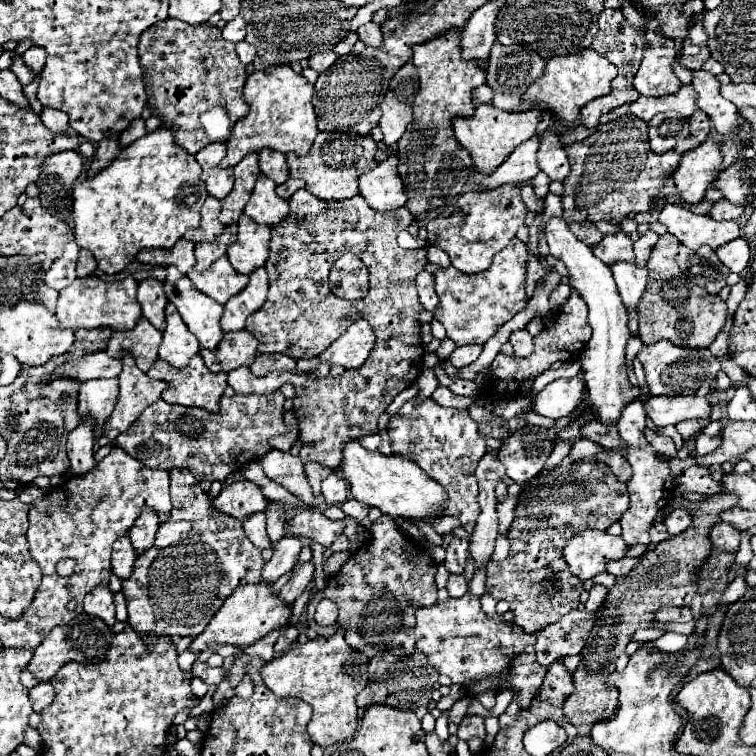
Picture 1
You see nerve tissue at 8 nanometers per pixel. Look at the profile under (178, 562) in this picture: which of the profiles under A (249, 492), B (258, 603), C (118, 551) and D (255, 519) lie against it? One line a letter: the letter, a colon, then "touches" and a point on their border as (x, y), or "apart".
A: touches (223, 512)
B: touches (223, 603)
C: touches (131, 570)
D: touches (249, 539)

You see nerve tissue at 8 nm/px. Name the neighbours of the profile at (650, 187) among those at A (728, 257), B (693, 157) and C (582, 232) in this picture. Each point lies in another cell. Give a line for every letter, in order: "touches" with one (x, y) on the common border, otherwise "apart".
A: apart
B: touches (673, 177)
C: touches (583, 221)

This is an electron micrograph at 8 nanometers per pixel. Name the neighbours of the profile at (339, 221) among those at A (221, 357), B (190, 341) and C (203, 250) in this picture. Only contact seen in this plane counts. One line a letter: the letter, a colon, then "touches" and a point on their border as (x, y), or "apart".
A: touches (255, 354)
B: apart
C: apart

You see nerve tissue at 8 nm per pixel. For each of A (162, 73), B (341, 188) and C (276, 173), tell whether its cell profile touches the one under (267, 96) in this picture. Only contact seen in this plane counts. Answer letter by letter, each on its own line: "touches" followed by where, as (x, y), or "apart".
A: touches (245, 114)
B: touches (307, 152)
C: touches (272, 149)

